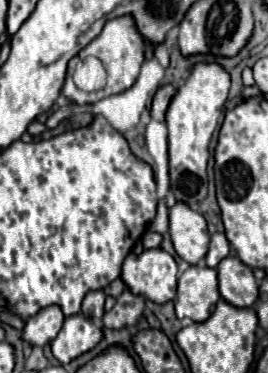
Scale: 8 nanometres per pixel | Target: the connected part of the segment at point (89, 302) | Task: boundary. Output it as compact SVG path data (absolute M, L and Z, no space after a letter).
M92 290L90 294L86 294L86 298L82 302L82 314L98 322L104 314L104 298L106 298L106 294L102 290Z

